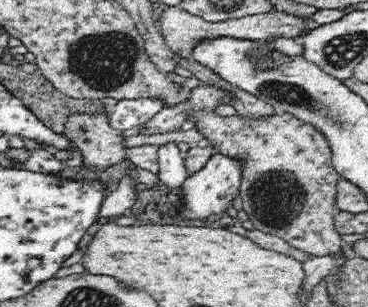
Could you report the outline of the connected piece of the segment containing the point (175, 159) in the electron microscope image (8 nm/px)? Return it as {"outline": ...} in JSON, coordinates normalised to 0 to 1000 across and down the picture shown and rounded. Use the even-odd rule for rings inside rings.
{"outline":[[[457,463],[432,476],[427,573],[454,612],[495,606],[516,570],[503,541],[503,505],[505,498],[481,479],[481,463]]]}

